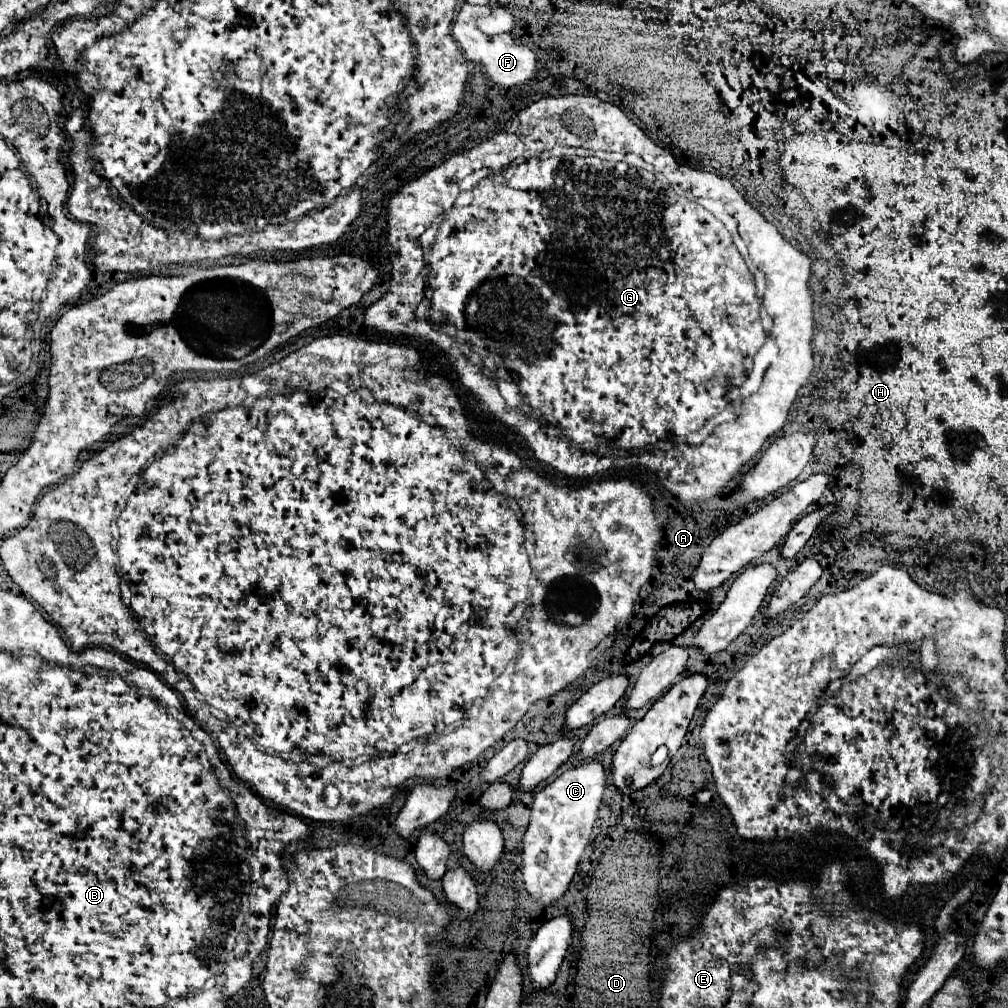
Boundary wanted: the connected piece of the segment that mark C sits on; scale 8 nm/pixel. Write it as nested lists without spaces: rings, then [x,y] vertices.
[[[592,758],[582,766],[570,766],[554,782],[534,794],[530,824],[522,842],[522,880],[534,900],[546,904],[560,898],[568,890],[588,844],[606,788],[606,768],[600,760]]]

